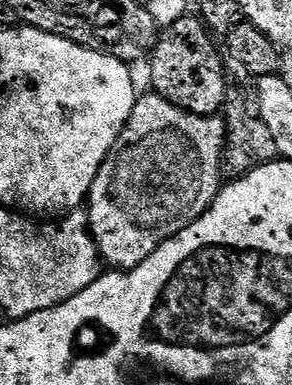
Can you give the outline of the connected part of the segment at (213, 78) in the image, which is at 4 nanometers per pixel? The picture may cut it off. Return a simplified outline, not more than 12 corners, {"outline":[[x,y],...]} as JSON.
{"outline":[[195,16],[163,27],[152,86],[191,114],[216,116],[226,66]]}

